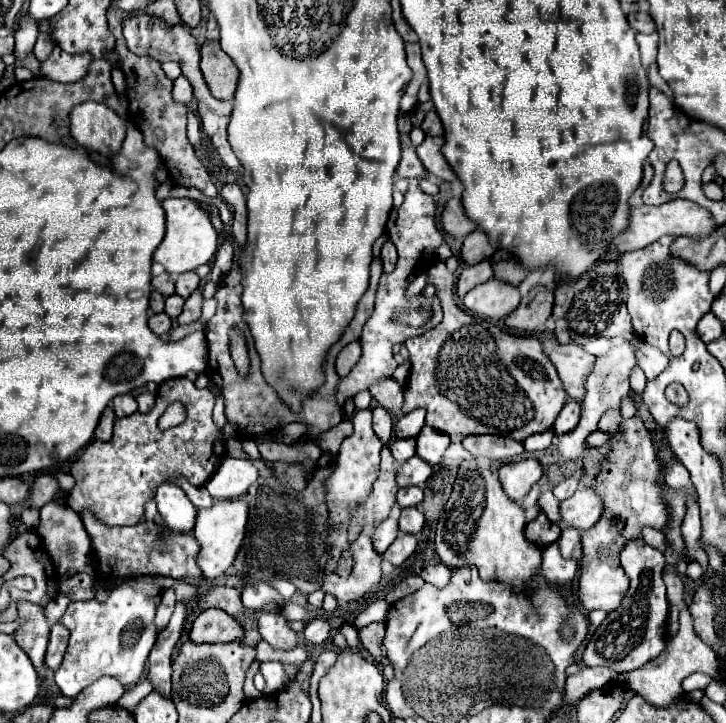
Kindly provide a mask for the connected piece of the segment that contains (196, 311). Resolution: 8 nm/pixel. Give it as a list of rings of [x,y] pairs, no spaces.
[[[198,286],[192,296],[186,300],[184,308],[182,308],[182,314],[176,318],[178,324],[188,324],[188,322],[194,322],[198,320],[202,314],[202,286]]]

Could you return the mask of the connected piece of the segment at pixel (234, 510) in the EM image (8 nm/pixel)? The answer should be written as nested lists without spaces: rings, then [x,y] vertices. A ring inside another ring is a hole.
[[[220,500],[212,508],[198,510],[194,538],[200,546],[196,554],[196,564],[200,566],[204,578],[216,580],[220,578],[236,558],[236,552],[244,540],[244,528],[248,522],[248,504],[244,500]]]

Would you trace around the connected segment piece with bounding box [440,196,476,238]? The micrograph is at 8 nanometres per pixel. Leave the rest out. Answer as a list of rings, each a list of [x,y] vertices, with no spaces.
[[[458,196],[450,198],[450,202],[446,204],[446,208],[440,216],[440,224],[454,238],[464,238],[472,230],[476,230],[476,224],[464,216],[464,208],[462,208]]]

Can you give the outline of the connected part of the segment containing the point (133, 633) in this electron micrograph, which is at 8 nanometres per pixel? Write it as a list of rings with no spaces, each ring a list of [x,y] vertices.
[[[152,578],[114,588],[102,604],[96,600],[68,604],[60,622],[70,630],[70,644],[60,668],[54,673],[62,695],[75,697],[100,676],[116,676],[124,686],[138,684],[158,636],[154,614],[162,596],[160,586],[148,580]]]

